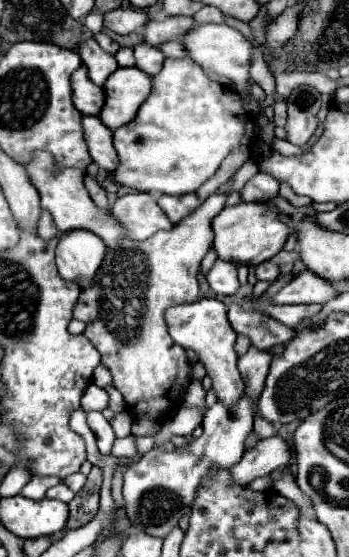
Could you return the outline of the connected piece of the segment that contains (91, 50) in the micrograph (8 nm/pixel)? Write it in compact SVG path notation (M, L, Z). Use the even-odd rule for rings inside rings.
M94 38L80 44L80 58L82 58L84 66L88 68L90 80L98 86L102 86L104 80L118 68L116 58L110 52L102 50Z

